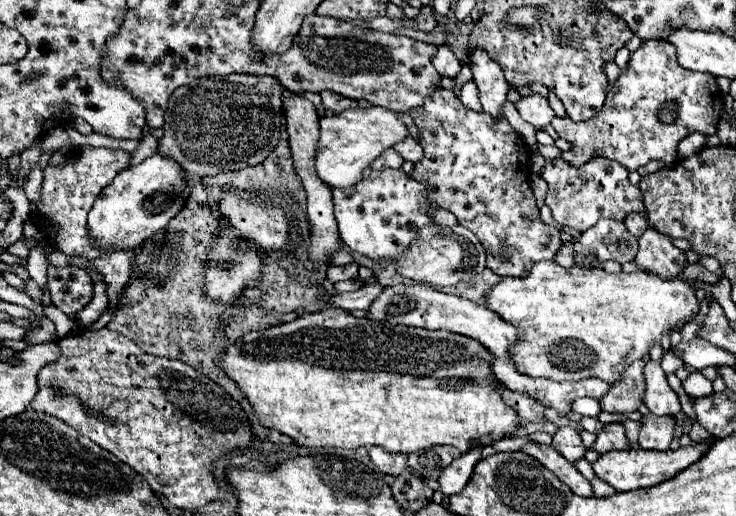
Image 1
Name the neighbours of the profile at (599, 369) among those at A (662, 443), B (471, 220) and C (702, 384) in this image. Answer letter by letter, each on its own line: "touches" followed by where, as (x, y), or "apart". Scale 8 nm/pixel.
A: apart
B: touches (529, 270)
C: apart

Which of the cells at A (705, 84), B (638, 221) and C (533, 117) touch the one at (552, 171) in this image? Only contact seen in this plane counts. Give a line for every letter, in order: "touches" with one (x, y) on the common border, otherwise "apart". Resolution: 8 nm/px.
A: touches (594, 158)
B: touches (633, 211)
C: apart

